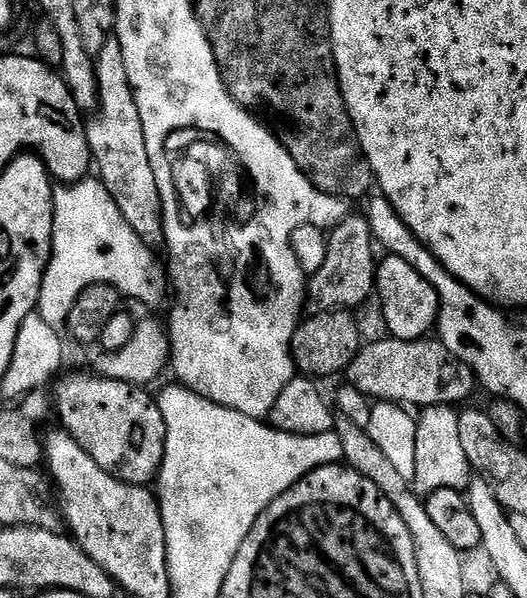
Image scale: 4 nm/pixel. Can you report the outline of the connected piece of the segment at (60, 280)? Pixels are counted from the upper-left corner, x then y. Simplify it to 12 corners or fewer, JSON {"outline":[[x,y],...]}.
{"outline":[[102,181],[56,184],[37,306],[54,329],[90,285],[149,307],[167,275]]}

